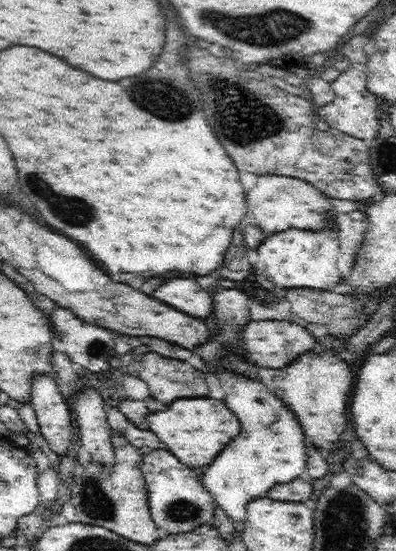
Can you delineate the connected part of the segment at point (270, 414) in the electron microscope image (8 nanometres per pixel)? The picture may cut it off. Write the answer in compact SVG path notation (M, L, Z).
M217 370L215 376L225 394L225 404L241 420L241 434L231 440L231 446L215 462L202 468L200 475L203 486L215 495L217 504L240 525L250 502L269 497L275 485L291 482L306 470L305 435L295 413L259 380L249 380L229 370Z

